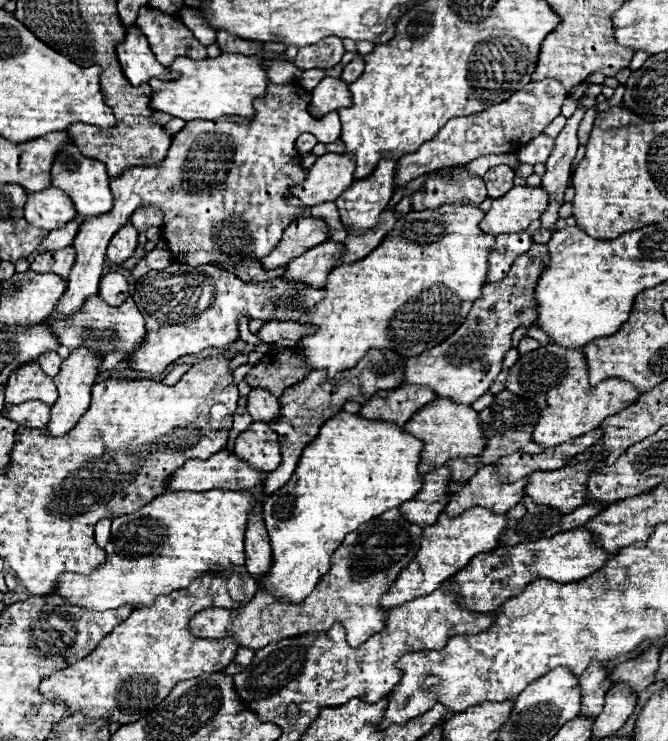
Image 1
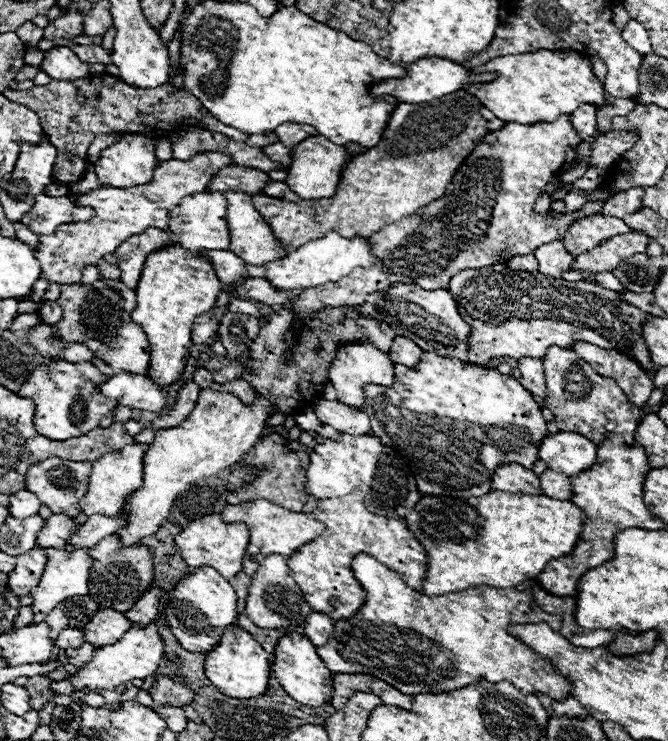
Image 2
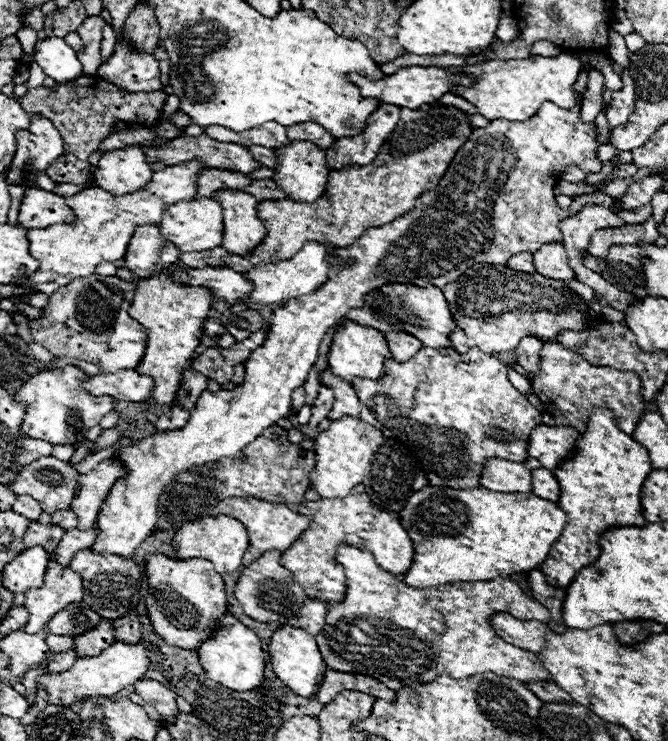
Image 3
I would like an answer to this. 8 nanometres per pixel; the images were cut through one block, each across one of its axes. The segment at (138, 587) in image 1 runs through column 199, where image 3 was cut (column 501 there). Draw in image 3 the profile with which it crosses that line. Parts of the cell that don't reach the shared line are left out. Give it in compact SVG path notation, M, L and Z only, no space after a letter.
M426 486L408 498L408 504L398 516L400 524L404 526L414 544L414 562L404 574L404 582L412 588L436 588L454 582L494 580L498 576L508 578L522 572L528 574L530 570L540 568L540 564L550 552L550 546L560 538L566 524L566 512L550 500L544 500L532 492L504 494L492 492L482 486L472 490Z

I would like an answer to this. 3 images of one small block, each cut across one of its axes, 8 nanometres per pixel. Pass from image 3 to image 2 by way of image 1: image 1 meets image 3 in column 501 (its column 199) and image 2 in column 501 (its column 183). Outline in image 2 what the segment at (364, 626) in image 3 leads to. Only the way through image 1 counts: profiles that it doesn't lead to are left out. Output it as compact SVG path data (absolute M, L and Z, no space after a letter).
M358 554L352 560L352 570L362 588L366 590L366 604L362 610L352 616L350 620L340 620L334 624L332 638L328 644L320 646L316 652L322 656L326 662L328 670L336 672L348 672L348 674L370 674L376 676L394 688L398 688L404 694L436 694L436 692L452 692L460 690L472 684L478 684L480 680L488 680L490 684L496 684L500 680L510 680L516 688L528 694L548 694L554 700L566 700L570 696L572 684L566 676L560 676L552 668L552 664L541 667L534 662L534 652L514 638L508 628L512 624L538 624L546 622L552 626L556 632L562 628L562 616L548 614L544 612L534 598L530 598L526 592L520 592L516 588L490 588L490 586L478 586L478 588L468 588L462 592L446 594L446 596L426 596L420 594L404 584L404 580L392 572L388 566L380 564L374 556L368 554Z

